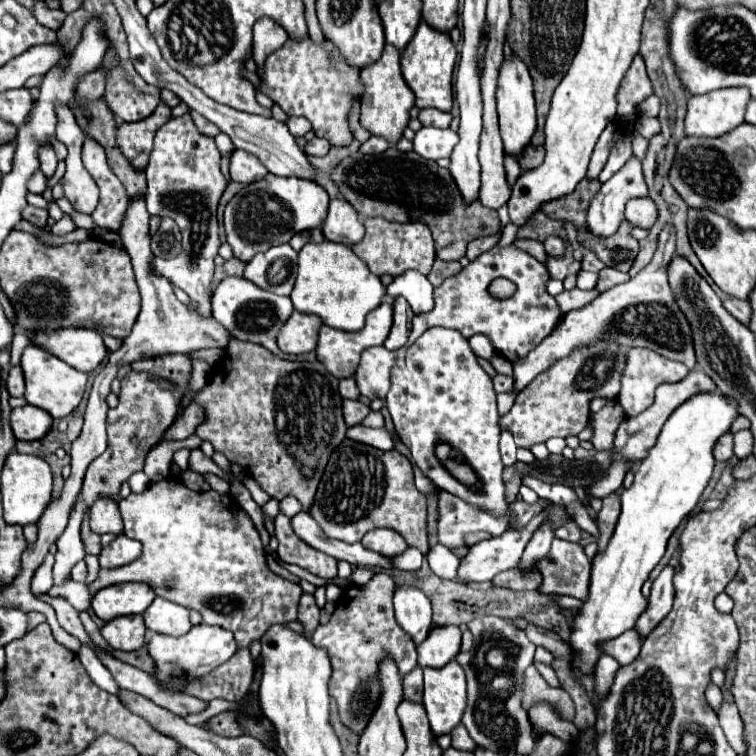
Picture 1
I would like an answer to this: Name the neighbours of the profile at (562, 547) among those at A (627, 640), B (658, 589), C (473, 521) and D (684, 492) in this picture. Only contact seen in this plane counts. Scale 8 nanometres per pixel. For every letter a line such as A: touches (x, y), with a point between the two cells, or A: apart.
A: apart
B: apart
C: apart
D: touches (589, 581)

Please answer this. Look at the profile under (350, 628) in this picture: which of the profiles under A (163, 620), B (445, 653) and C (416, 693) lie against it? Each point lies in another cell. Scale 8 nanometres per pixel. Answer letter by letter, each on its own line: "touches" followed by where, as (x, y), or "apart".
A: apart
B: touches (417, 654)
C: touches (410, 670)

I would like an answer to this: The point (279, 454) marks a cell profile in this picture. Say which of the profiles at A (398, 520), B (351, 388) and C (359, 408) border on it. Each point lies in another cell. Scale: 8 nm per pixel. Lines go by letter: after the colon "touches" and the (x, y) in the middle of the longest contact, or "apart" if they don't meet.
A: touches (324, 472)
B: touches (339, 391)
C: touches (342, 414)

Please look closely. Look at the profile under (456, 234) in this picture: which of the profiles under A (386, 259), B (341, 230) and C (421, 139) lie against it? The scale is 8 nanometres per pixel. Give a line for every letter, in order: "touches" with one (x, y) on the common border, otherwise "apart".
A: touches (408, 222)
B: touches (351, 206)
C: touches (422, 156)

